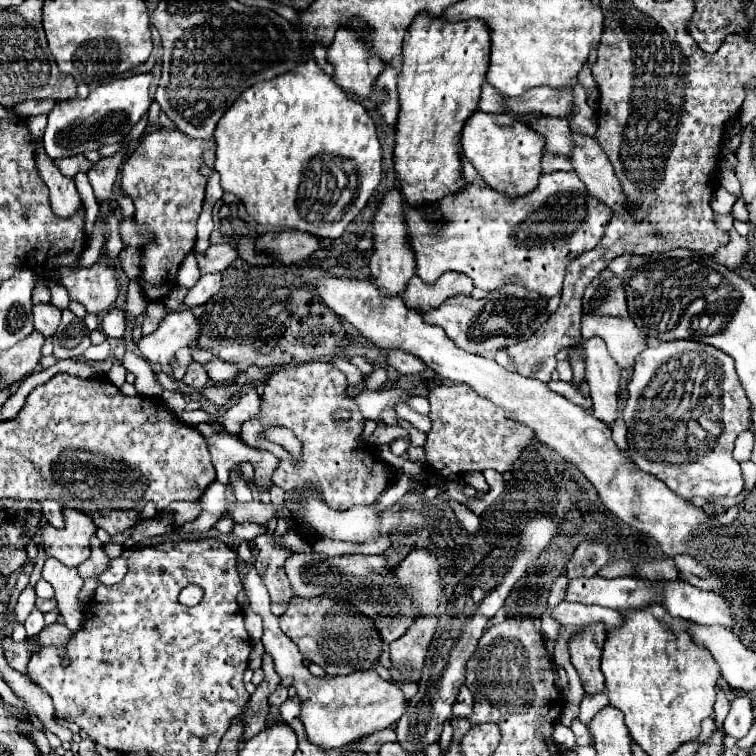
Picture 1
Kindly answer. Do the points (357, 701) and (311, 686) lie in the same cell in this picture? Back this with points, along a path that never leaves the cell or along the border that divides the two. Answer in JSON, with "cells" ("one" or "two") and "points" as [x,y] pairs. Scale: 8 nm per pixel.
{"cells":"one","points":[[338,687]]}

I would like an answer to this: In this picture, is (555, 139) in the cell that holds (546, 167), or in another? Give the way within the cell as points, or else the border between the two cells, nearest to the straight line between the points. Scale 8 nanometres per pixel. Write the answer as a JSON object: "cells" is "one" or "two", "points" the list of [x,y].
{"cells":"two","points":[[544,153],[562,156],[564,159],[571,159]]}

